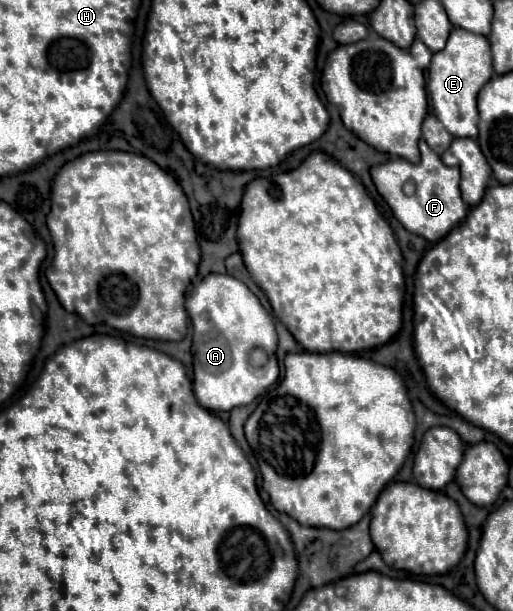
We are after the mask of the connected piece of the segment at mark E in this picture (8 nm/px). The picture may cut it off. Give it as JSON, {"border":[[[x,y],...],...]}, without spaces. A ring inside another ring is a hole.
{"border":[[[455,28],[445,50],[433,54],[427,92],[435,116],[455,138],[477,138],[477,94],[493,76],[492,53],[487,38]]]}

